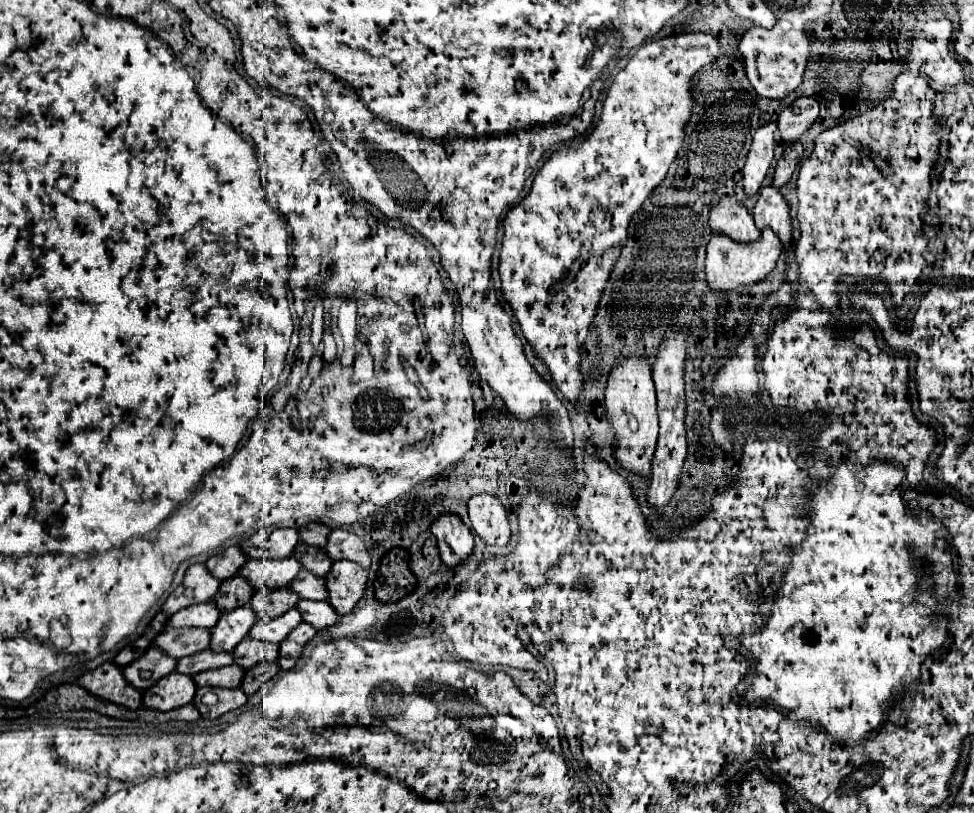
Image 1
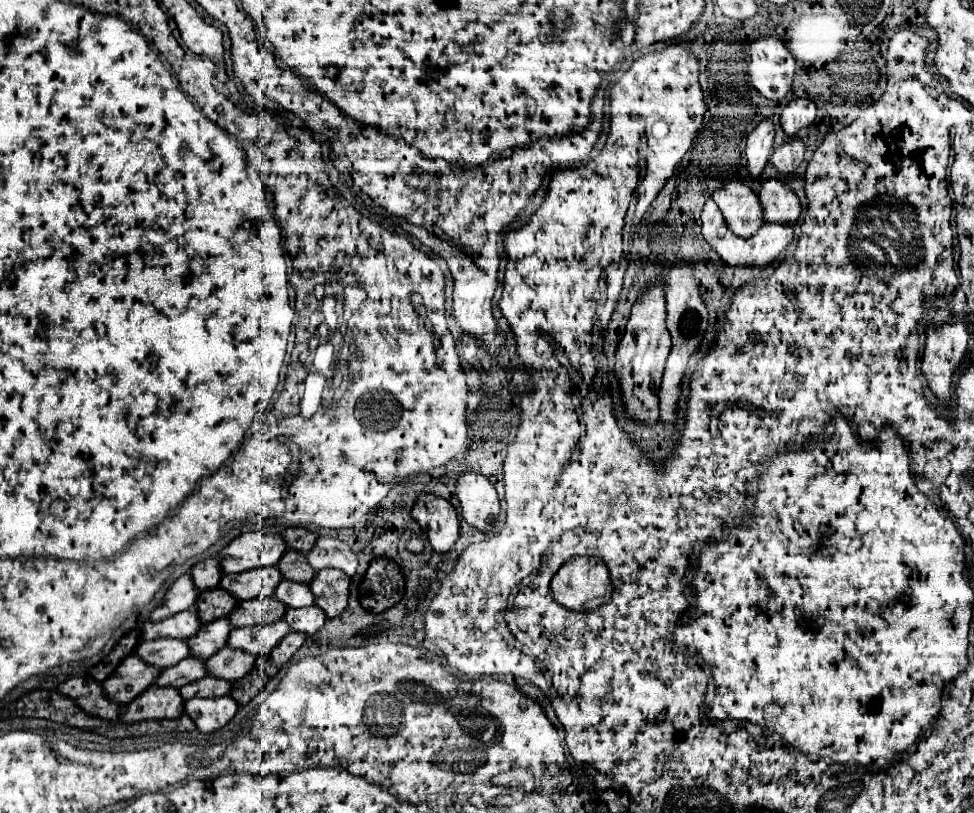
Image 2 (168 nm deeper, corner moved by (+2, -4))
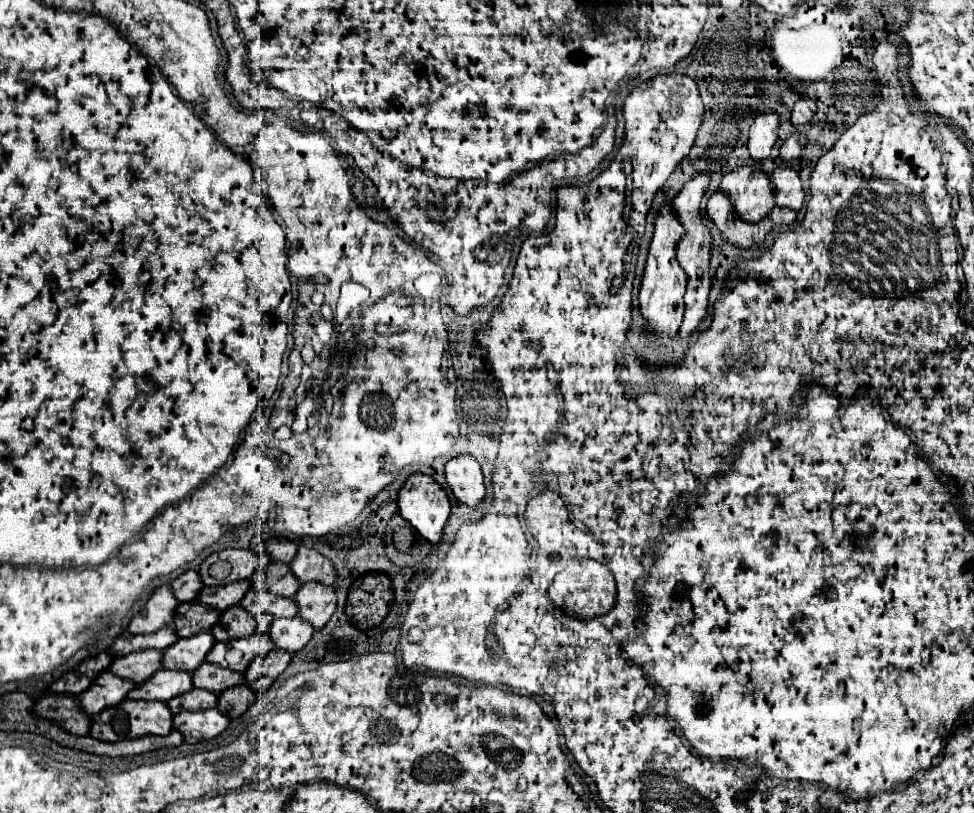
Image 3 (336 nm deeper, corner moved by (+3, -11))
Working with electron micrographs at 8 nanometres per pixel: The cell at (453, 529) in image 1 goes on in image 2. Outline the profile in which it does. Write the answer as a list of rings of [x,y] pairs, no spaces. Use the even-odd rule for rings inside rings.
[[[422,494],[412,508],[412,518],[428,534],[434,552],[446,554],[460,538],[460,520],[456,508],[438,496]]]

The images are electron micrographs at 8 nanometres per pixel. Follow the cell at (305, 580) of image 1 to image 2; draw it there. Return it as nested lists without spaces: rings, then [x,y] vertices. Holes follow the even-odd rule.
[[[282,580],[282,584],[278,584],[274,596],[276,596],[278,600],[282,600],[288,608],[304,608],[304,606],[312,606],[314,600],[316,600],[308,584],[302,584],[302,582],[290,582],[290,580]]]

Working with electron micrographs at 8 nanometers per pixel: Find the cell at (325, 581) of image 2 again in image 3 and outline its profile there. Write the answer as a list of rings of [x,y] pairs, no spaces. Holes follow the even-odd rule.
[[[323,583],[301,585],[293,595],[293,601],[297,603],[297,615],[301,617],[301,621],[309,623],[313,629],[325,627],[337,607],[335,587],[327,587]]]

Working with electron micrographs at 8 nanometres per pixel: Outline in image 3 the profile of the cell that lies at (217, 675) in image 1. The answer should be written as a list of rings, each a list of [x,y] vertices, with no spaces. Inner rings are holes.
[[[193,689],[187,691],[185,695],[177,695],[173,697],[167,707],[171,713],[179,713],[179,711],[201,711],[201,709],[211,709],[217,705],[217,695],[205,689]]]

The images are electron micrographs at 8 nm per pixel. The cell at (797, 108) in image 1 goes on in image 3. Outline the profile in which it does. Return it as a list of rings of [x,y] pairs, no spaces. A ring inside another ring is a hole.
[[[801,99],[801,101],[797,101],[795,107],[793,107],[791,123],[793,123],[795,127],[801,127],[801,125],[805,125],[805,123],[811,121],[811,117],[815,115],[815,111],[817,111],[815,101],[811,101],[811,99]]]

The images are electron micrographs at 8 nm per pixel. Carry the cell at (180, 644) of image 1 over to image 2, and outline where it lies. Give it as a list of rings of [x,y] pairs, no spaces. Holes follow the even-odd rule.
[[[156,638],[156,640],[140,642],[136,648],[136,654],[142,656],[142,660],[146,660],[148,664],[154,664],[164,670],[188,658],[190,646],[186,640],[180,640],[180,638]]]

